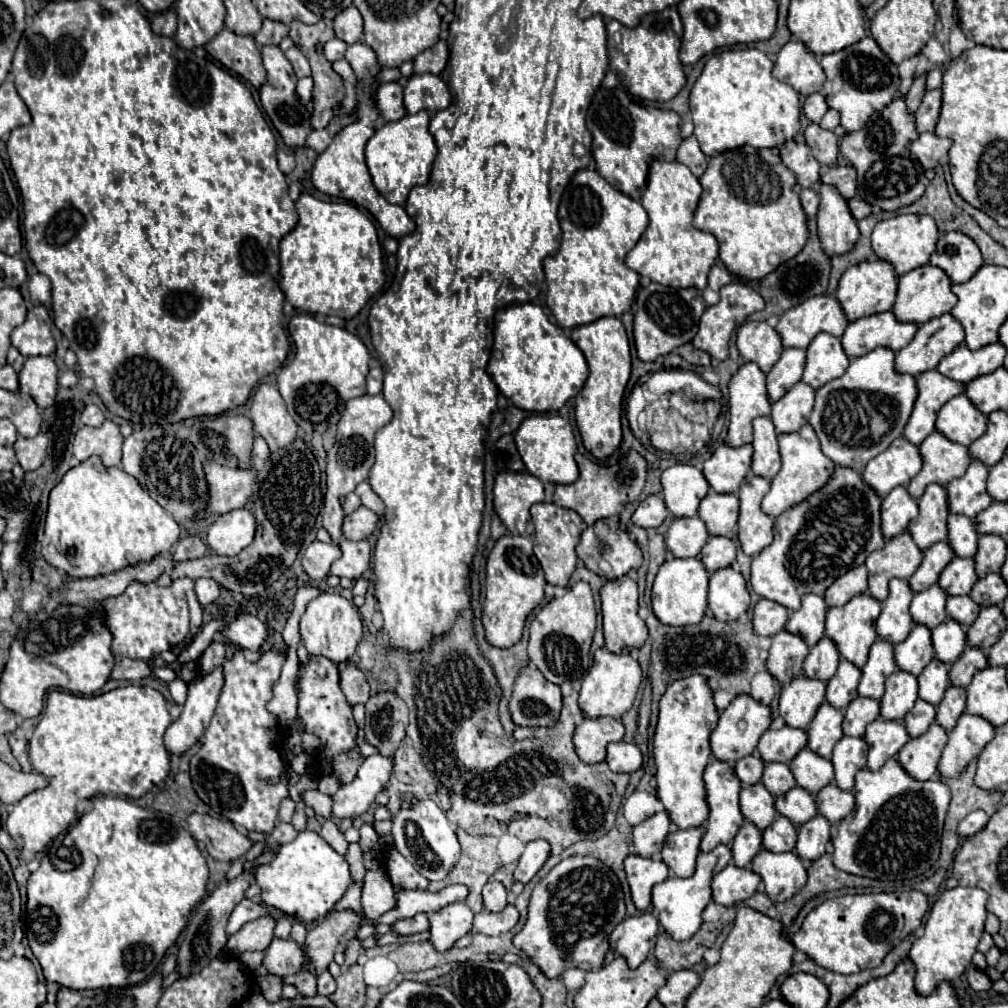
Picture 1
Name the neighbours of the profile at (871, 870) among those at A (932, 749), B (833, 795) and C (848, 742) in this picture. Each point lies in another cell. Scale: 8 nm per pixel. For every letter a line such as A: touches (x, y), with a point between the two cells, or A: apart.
A: touches (909, 773)
B: touches (853, 807)
C: touches (855, 776)

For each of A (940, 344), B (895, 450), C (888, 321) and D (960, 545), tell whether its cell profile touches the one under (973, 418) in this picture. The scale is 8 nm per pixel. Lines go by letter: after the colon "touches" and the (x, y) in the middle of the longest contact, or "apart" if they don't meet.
A: apart
B: apart
C: apart
D: apart

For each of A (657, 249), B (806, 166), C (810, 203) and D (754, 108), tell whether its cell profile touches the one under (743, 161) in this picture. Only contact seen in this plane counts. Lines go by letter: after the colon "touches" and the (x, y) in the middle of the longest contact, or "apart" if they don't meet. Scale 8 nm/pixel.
A: touches (703, 230)
B: touches (789, 168)
C: touches (801, 205)
D: touches (744, 145)

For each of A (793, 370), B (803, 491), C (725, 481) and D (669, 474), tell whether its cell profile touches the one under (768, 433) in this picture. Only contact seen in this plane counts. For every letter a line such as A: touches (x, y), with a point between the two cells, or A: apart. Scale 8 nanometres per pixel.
A: apart
B: touches (780, 456)
C: touches (751, 457)
D: apart

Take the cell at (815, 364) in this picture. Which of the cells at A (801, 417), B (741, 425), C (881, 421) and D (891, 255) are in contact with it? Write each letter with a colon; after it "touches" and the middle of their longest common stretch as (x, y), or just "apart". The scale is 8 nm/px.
A: touches (808, 383)
B: apart
C: touches (835, 377)
D: apart

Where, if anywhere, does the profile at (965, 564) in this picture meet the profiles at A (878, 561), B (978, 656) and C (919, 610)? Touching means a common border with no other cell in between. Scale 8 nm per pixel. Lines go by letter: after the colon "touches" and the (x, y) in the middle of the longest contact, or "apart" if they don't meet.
A: apart
B: apart
C: touches (943, 588)

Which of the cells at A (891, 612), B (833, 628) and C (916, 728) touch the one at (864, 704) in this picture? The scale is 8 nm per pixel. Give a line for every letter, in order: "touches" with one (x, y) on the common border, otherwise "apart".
A: apart
B: apart
C: apart

